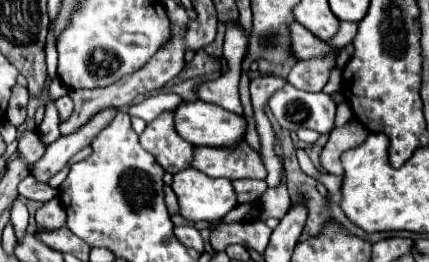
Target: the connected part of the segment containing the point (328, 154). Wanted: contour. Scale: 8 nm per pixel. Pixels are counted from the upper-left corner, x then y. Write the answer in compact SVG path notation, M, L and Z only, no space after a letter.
M351 120L351 122L347 122L345 126L331 130L329 140L327 140L327 144L325 144L325 148L321 150L321 156L319 156L323 170L325 170L327 174L341 176L341 174L343 174L343 166L341 166L341 162L339 162L341 154L343 154L345 150L351 150L351 148L355 148L357 144L365 142L367 134L369 134L369 132L363 130L363 124L359 124L357 120Z

